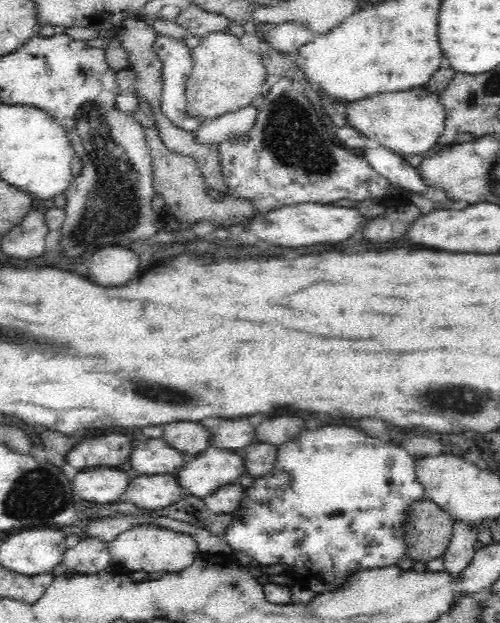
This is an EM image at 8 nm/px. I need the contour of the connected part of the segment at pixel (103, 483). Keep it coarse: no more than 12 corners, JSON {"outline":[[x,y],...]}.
{"outline":[[89,467],[71,475],[79,499],[115,503],[131,476]]}

